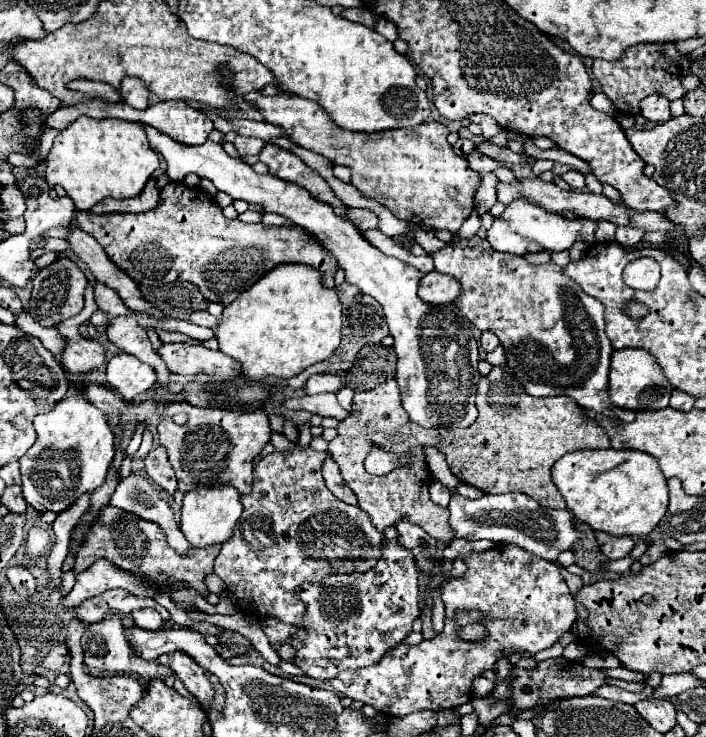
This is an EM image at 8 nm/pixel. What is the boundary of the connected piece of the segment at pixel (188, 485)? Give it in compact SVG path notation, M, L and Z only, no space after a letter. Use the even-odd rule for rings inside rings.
M189 402L169 404L157 430L159 430L159 444L167 448L169 462L177 474L181 492L191 492L195 488L235 486L239 494L249 494L253 482L251 476L253 464L261 454L263 446L271 438L269 418L261 408L257 410L199 408ZM175 412L187 414L187 422L183 426L171 420Z

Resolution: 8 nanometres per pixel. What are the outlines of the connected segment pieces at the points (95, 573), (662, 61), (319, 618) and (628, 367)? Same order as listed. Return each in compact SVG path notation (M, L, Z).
M99 560L95 564L91 564L85 572L77 574L77 582L73 586L73 590L65 596L63 606L65 608L75 608L75 604L97 596L109 588L123 588L131 594L137 596L151 596L157 592L157 588L153 588L147 582L139 582L137 576L133 576L131 572L123 570L123 568L115 568L113 562L109 560Z
M637 44L629 48L629 52L621 56L621 60L615 60L615 62L593 60L591 70L593 70L593 76L599 80L601 90L607 94L607 98L615 104L615 108L621 114L627 114L627 116L637 116L639 102L651 94L661 94L669 100L677 100L685 96L685 88L681 86L681 80L679 80L681 78L679 68L671 64L667 58L663 58L659 44L643 44L643 46Z
M397 540L385 542L383 554L377 566L369 572L351 572L351 574L331 574L323 580L323 584L301 584L297 594L301 596L303 604L307 606L305 624L307 634L293 634L293 648L295 648L295 664L311 678L331 680L341 670L355 670L361 666L369 666L377 662L389 648L397 646L413 626L413 620L421 614L419 608L419 578L417 566L413 556L405 552Z
M637 348L613 350L611 370L609 370L609 398L613 406L633 412L661 410L669 406L671 390L673 388L669 388L665 374L661 372L661 368L657 368L657 362L645 350L637 350Z

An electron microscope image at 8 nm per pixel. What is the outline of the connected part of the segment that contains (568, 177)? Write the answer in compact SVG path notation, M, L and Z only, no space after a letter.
M571 170L561 176L573 190L583 190L585 188L585 176L579 170Z

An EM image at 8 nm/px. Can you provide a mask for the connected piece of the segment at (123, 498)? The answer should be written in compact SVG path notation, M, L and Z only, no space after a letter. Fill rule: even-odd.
M131 474L117 484L117 490L111 496L113 506L137 514L139 518L151 520L159 524L167 536L167 542L177 552L185 554L191 550L191 544L185 540L183 532L179 530L173 510L161 498L161 490L143 474Z

